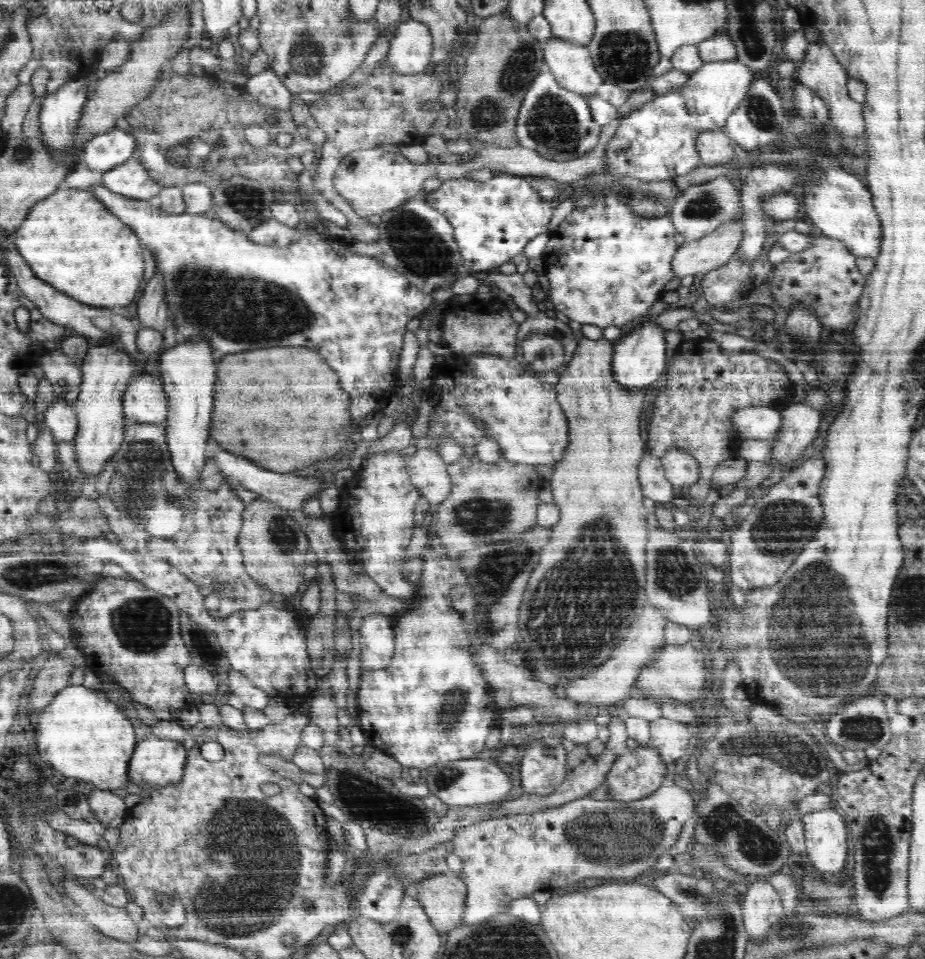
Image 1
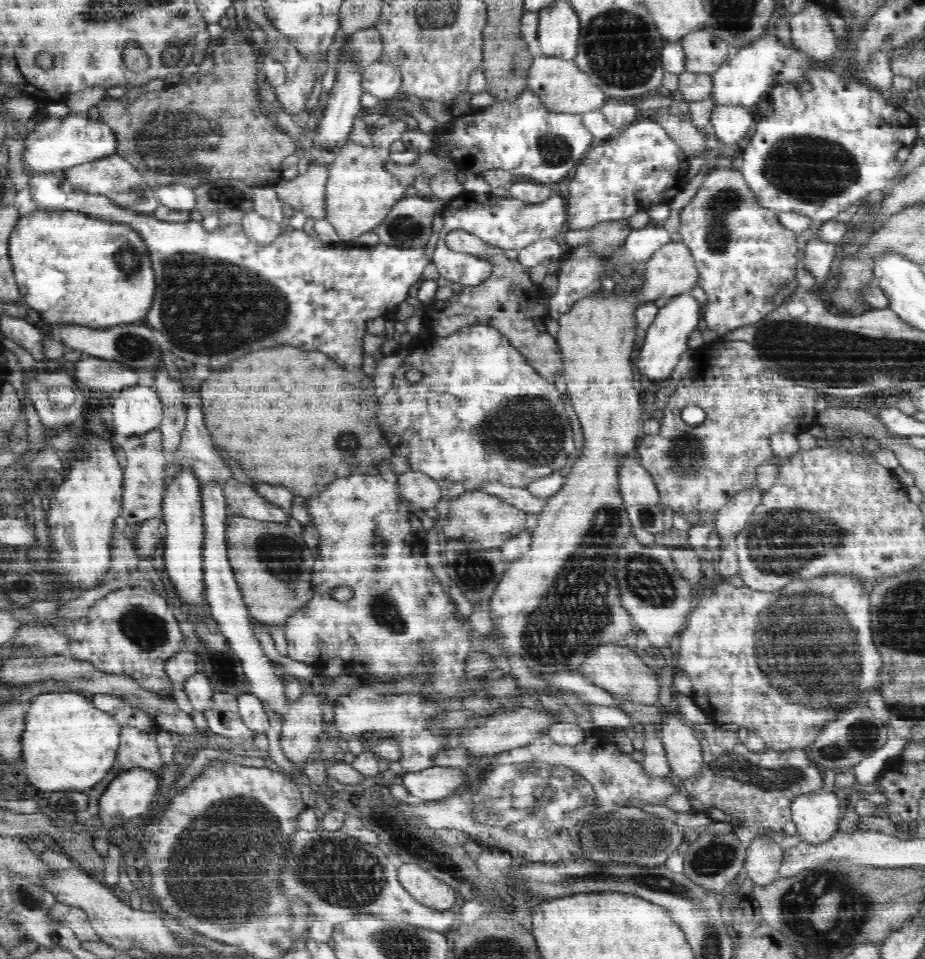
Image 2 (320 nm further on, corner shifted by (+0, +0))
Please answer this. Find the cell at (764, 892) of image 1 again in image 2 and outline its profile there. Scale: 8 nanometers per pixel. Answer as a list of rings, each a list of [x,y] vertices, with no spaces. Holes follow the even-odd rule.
[[[761,832],[748,846],[743,867],[754,885],[766,886],[779,874],[782,859],[778,839]]]

